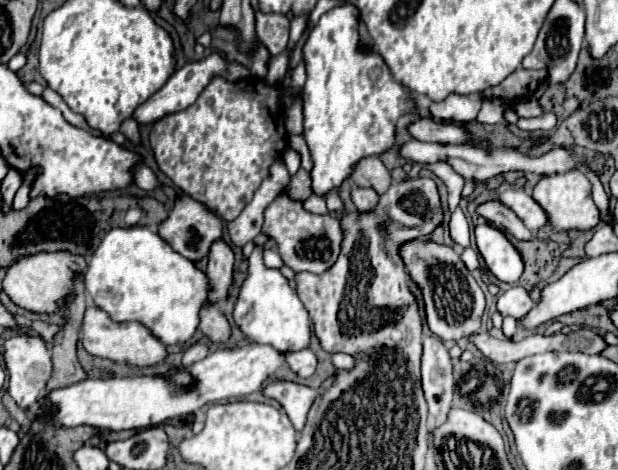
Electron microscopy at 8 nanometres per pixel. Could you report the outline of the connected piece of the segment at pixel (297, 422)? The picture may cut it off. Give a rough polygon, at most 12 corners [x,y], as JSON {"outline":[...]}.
{"outline":[[274,381],[264,395],[276,399],[302,431],[318,391],[290,381]]}

